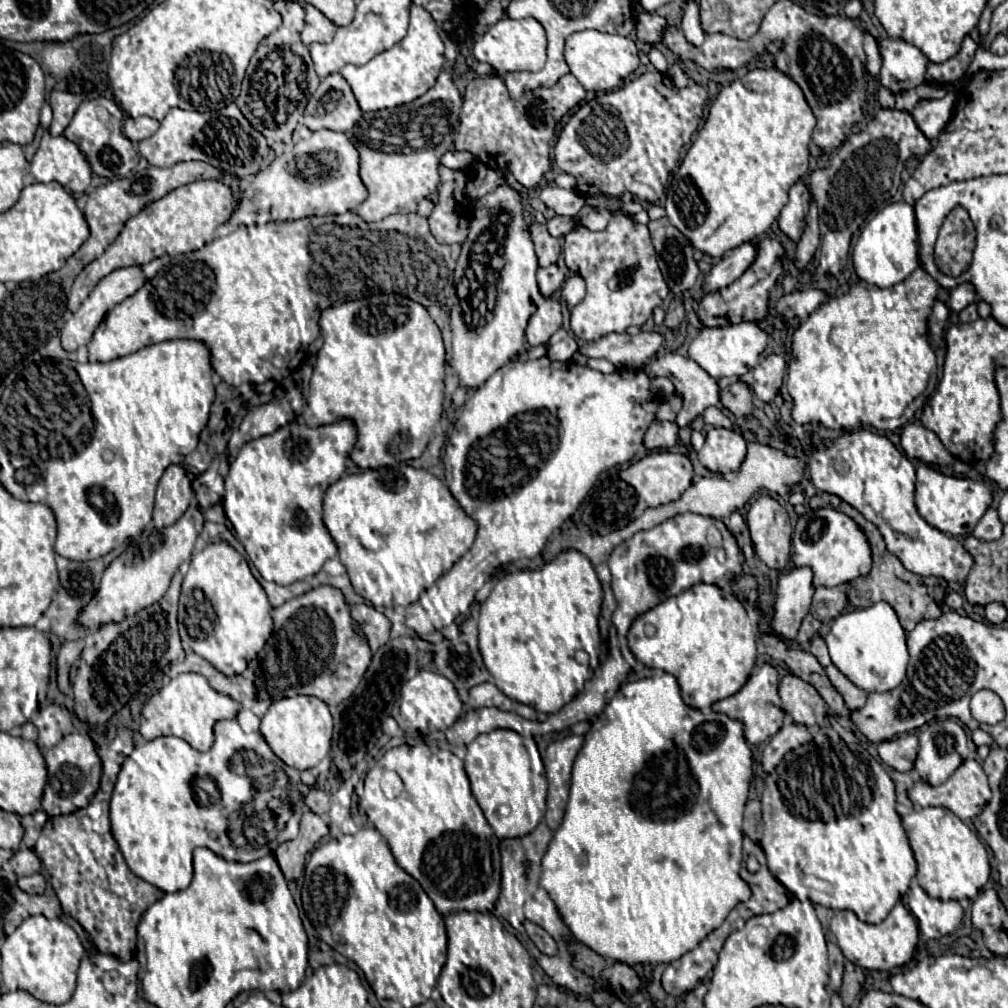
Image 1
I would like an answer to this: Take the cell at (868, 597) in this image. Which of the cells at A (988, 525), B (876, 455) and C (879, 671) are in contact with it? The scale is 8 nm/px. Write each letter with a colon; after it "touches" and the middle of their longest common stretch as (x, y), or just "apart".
A: apart
B: touches (910, 570)
C: touches (890, 606)

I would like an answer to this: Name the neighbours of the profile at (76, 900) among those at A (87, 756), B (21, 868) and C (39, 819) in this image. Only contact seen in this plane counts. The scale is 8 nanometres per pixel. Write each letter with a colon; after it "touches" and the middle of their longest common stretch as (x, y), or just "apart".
A: touches (83, 806)
B: touches (38, 857)
C: touches (40, 833)

